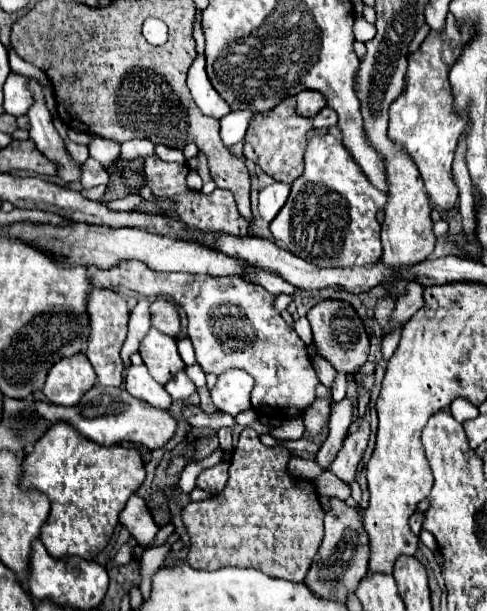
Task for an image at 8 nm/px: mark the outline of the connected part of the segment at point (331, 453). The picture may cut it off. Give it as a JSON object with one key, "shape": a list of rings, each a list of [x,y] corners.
{"shape":[[[344,398],[342,402],[332,404],[332,414],[330,414],[330,420],[328,420],[330,432],[328,432],[320,452],[316,454],[316,462],[320,466],[328,468],[330,462],[334,460],[334,456],[338,454],[338,450],[342,448],[342,444],[348,436],[348,428],[352,424],[354,406],[356,406],[356,398]]]}

